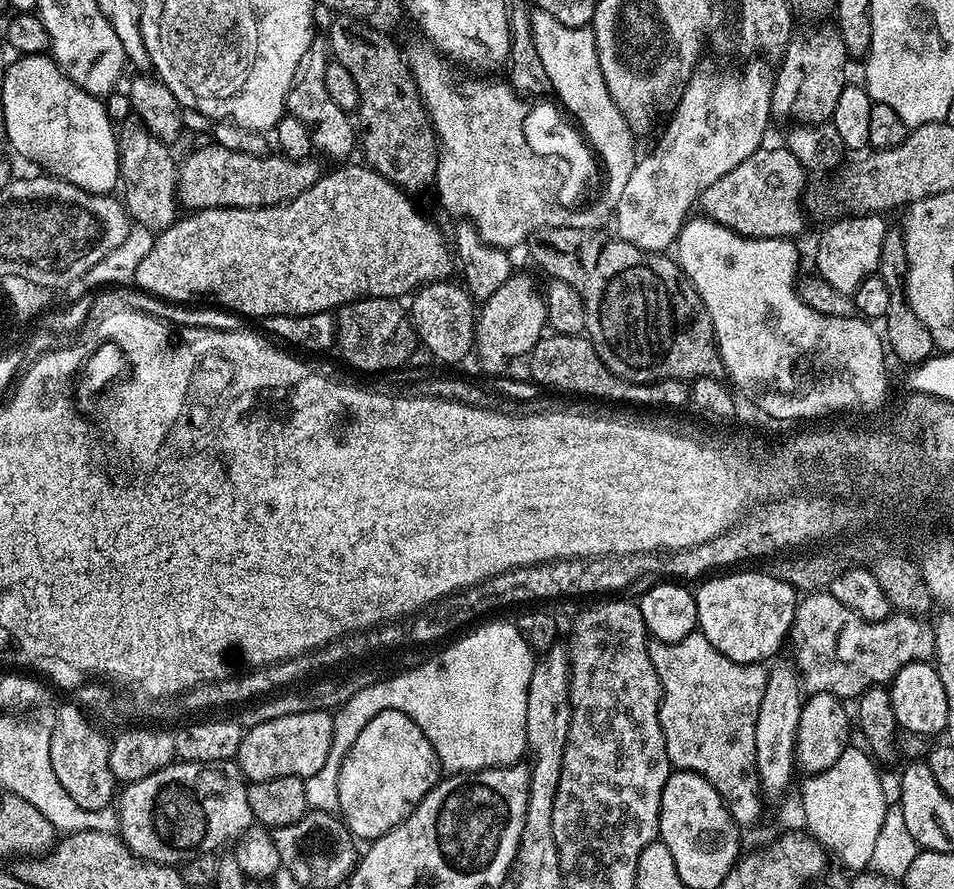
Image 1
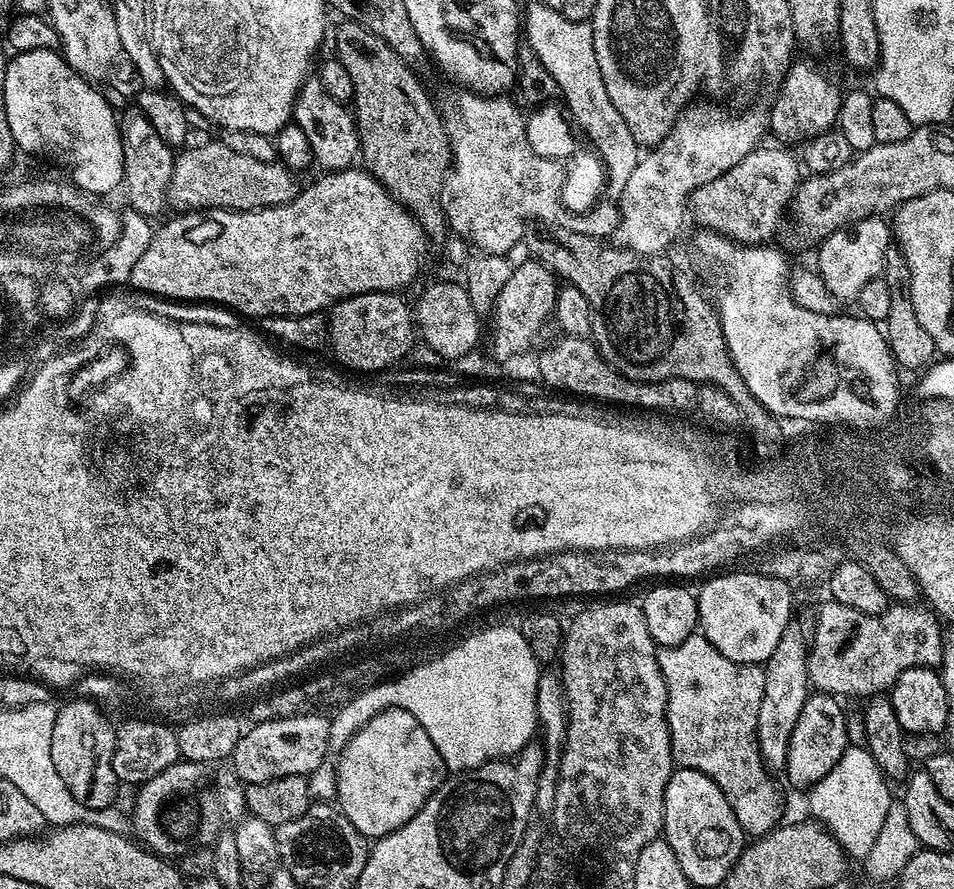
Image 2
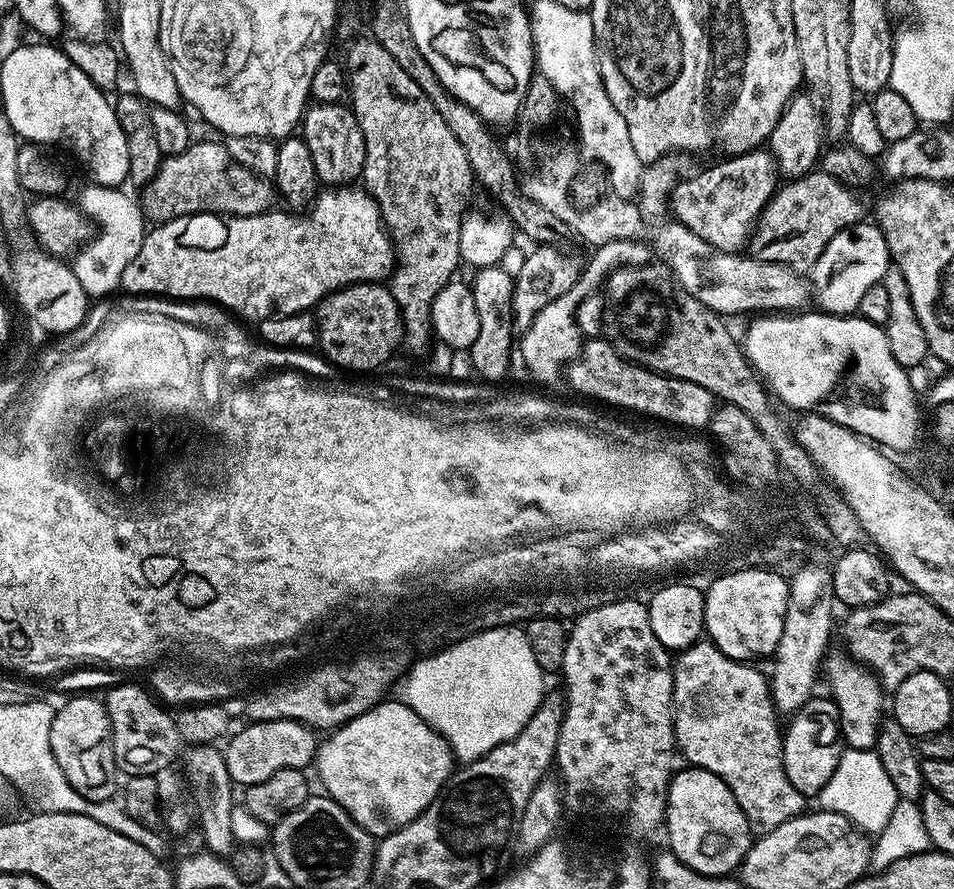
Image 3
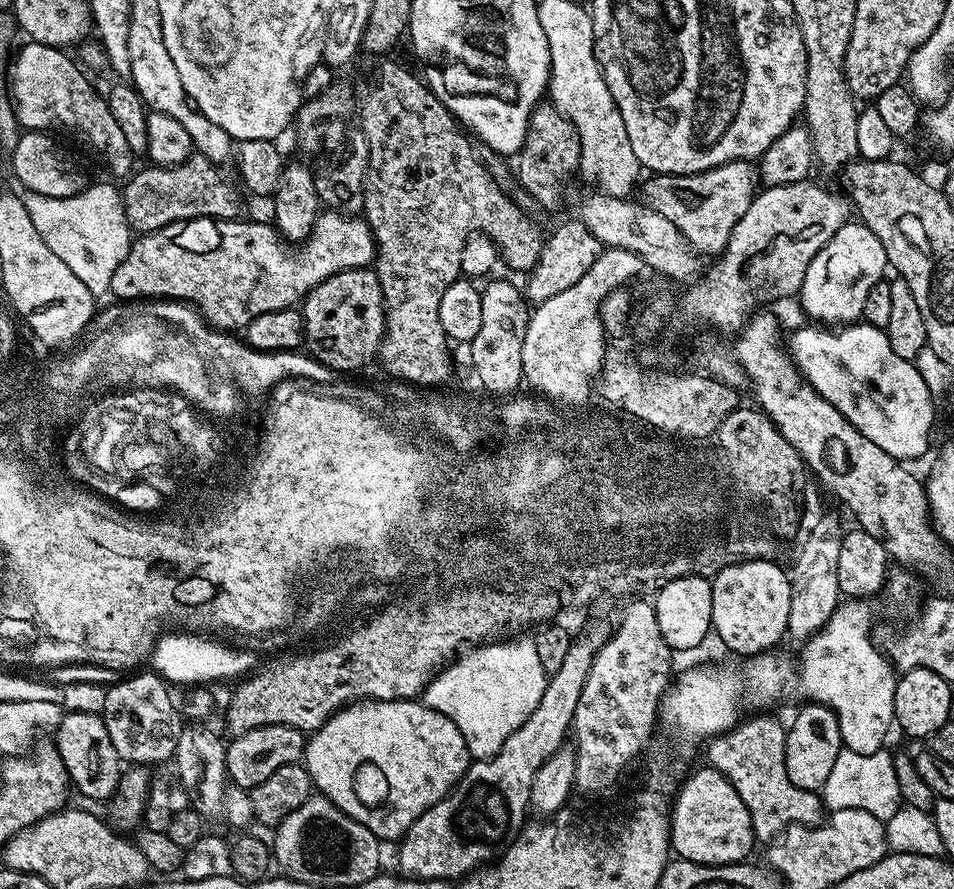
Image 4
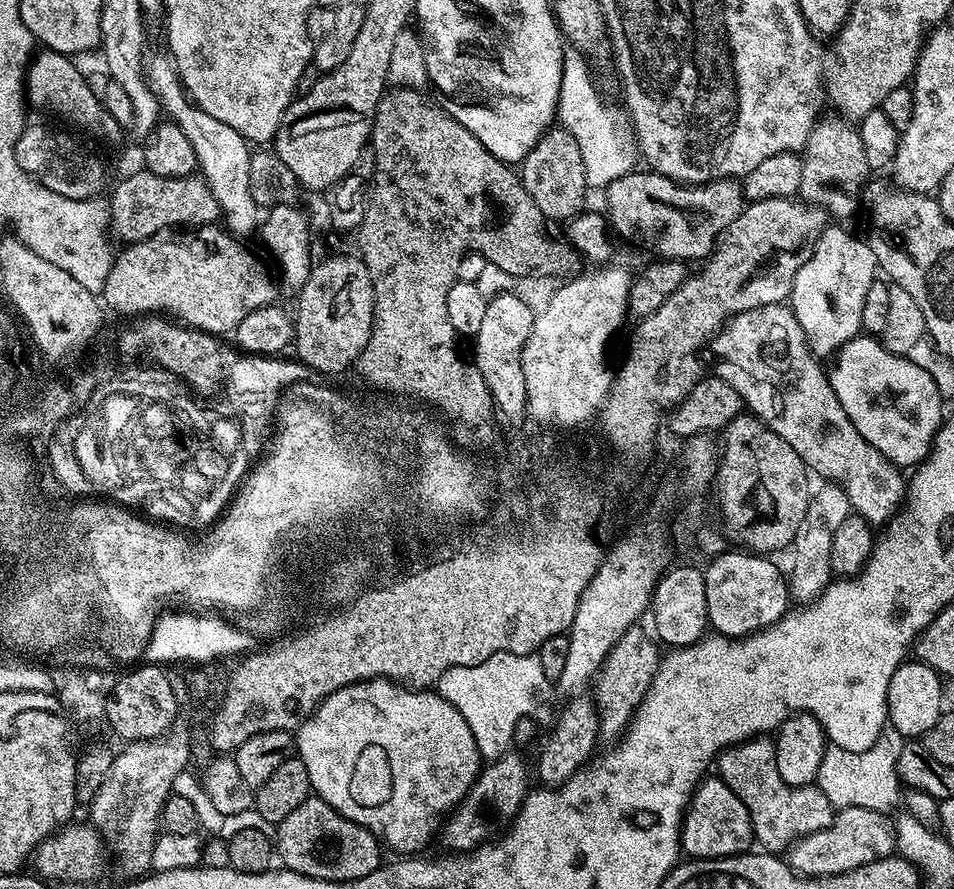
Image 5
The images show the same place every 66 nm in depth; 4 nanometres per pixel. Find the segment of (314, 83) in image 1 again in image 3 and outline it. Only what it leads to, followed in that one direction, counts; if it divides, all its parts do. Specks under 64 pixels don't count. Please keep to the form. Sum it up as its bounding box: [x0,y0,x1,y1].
[302,103,366,186]

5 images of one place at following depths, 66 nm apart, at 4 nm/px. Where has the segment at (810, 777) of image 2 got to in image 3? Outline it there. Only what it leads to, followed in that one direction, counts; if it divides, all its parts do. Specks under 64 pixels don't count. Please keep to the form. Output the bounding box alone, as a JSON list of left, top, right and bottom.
[782,694,846,798]

